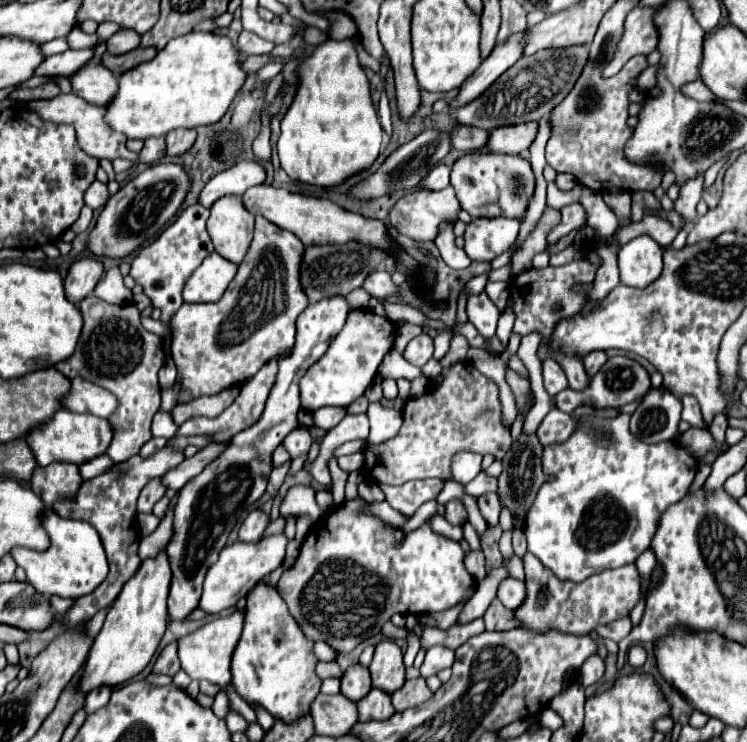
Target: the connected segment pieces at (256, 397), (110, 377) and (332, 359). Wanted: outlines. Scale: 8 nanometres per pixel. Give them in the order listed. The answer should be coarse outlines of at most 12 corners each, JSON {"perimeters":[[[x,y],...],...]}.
{"perimeters":[[[270,360],[216,418],[192,416],[182,436],[232,438],[264,410],[278,372]],[[80,302],[84,328],[58,364],[118,396],[114,464],[152,438],[160,336],[132,302]],[[350,310],[300,378],[300,406],[348,408],[392,350],[396,324]]]}

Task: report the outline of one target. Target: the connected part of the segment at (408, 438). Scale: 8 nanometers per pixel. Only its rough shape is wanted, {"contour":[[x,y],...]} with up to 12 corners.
{"contour":[[460,362],[408,398],[372,480],[452,480],[458,452],[510,448],[498,386]]}

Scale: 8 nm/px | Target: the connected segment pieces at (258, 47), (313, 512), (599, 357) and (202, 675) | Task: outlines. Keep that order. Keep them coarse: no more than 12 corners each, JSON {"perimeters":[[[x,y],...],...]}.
{"perimeters":[[[242,30],[236,42],[240,54],[268,54],[274,44]],[[294,486],[284,496],[280,514],[324,516],[314,488]],[[592,352],[584,360],[592,378],[606,362],[606,352]],[[242,612],[178,638],[182,670],[224,690]]]}

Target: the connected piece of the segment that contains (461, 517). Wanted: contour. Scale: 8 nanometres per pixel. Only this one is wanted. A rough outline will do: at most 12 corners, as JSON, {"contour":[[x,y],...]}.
{"contour":[[458,500],[446,504],[446,520],[462,524],[468,518]]}

